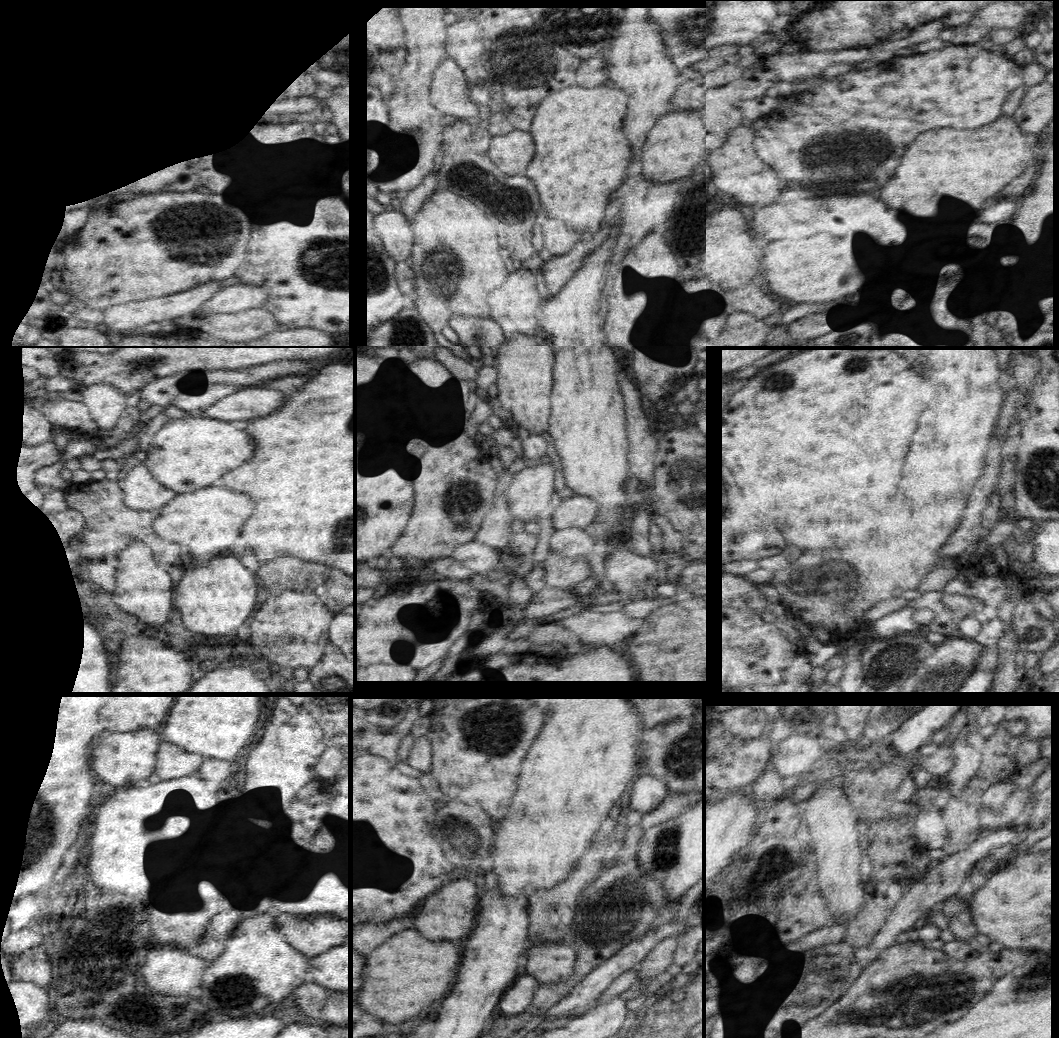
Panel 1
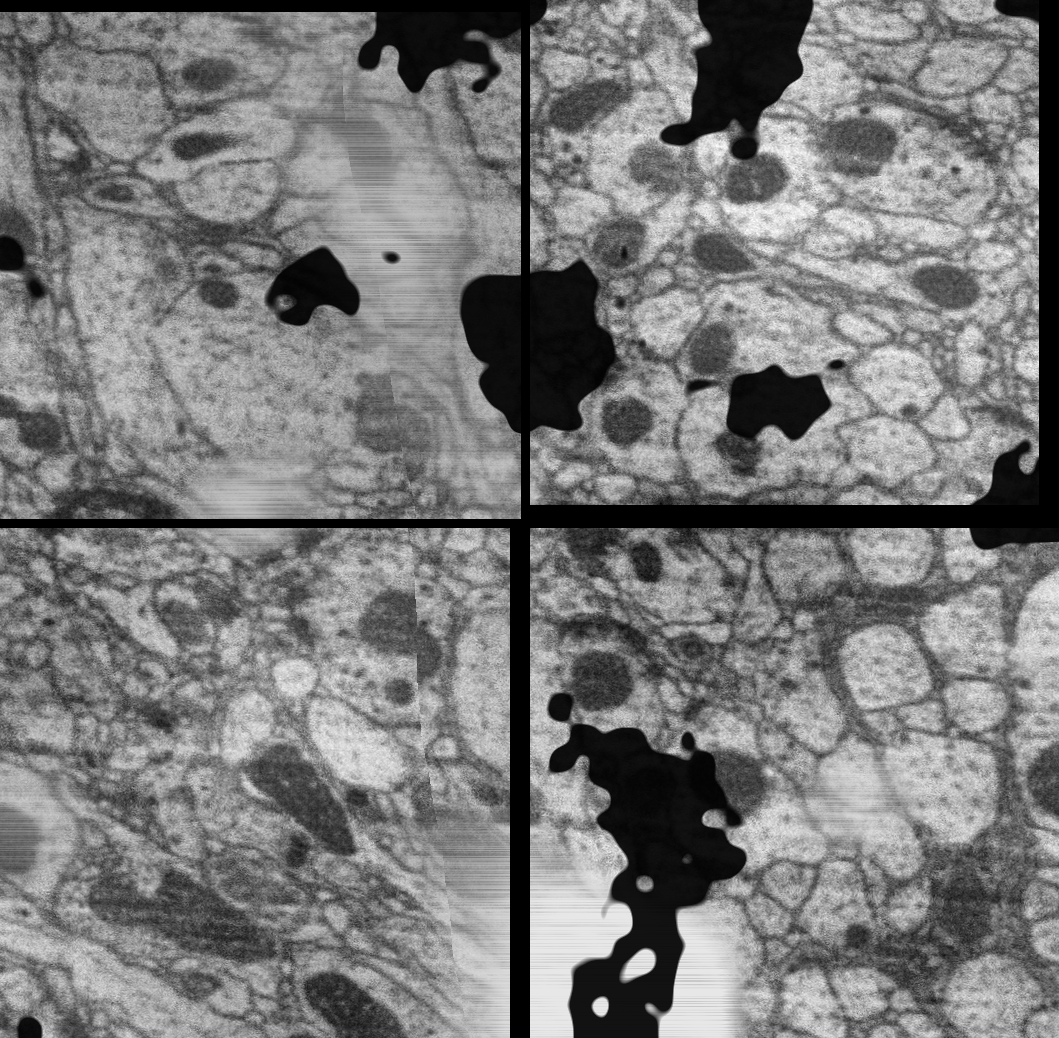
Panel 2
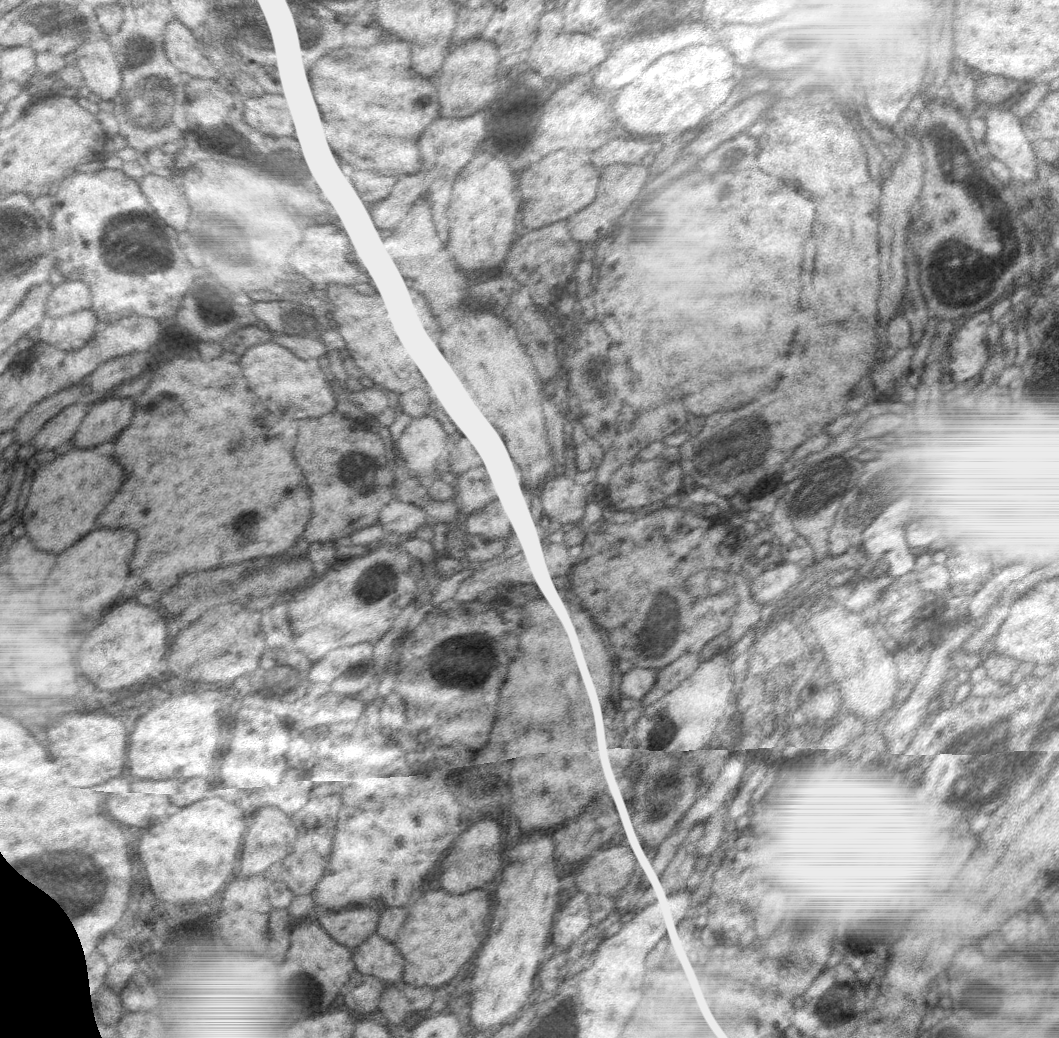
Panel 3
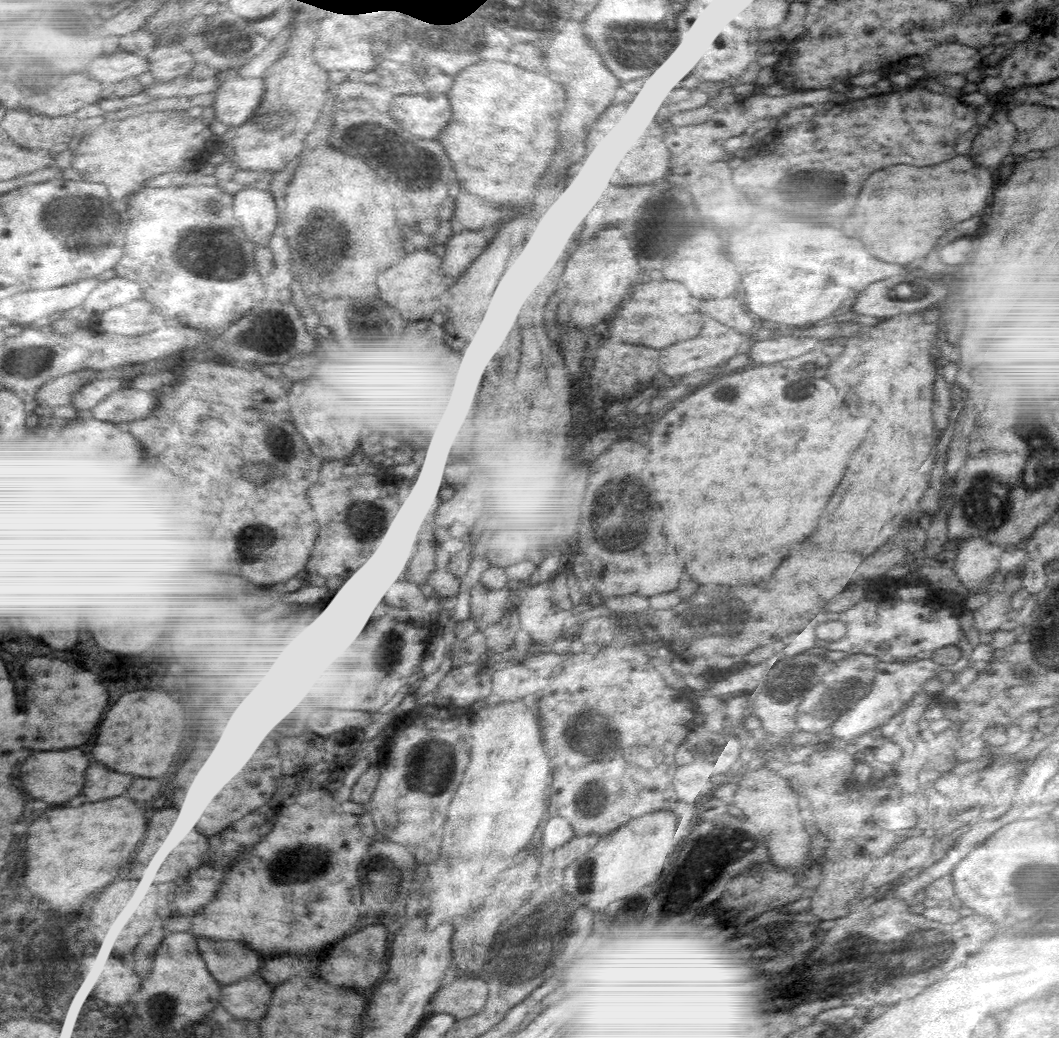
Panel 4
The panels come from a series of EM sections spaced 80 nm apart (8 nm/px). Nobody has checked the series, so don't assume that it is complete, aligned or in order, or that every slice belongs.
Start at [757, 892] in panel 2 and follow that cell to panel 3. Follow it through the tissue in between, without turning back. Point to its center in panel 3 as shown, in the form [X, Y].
[378, 956]

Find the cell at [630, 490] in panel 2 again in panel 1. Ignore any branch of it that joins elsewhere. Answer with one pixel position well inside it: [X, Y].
[478, 556]

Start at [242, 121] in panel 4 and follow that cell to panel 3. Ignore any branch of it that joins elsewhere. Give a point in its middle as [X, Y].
[98, 61]

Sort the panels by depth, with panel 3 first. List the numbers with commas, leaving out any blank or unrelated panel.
3, 1, 4, 2

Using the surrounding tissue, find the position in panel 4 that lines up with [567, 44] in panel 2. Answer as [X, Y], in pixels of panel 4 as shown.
[413, 85]

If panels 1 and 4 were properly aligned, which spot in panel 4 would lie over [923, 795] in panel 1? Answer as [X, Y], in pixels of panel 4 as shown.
[873, 784]

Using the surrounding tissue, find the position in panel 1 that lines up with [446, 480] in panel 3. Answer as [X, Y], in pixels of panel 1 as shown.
[537, 535]

